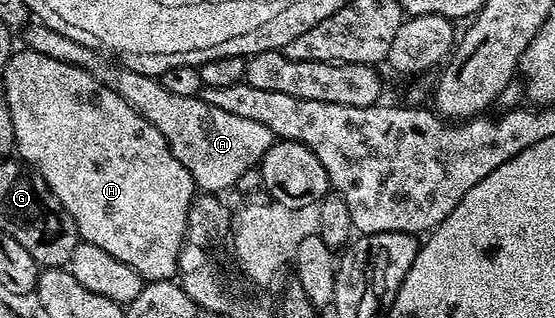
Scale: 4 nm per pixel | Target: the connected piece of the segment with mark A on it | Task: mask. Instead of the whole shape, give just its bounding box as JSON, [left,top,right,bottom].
[20,21,276,193]

